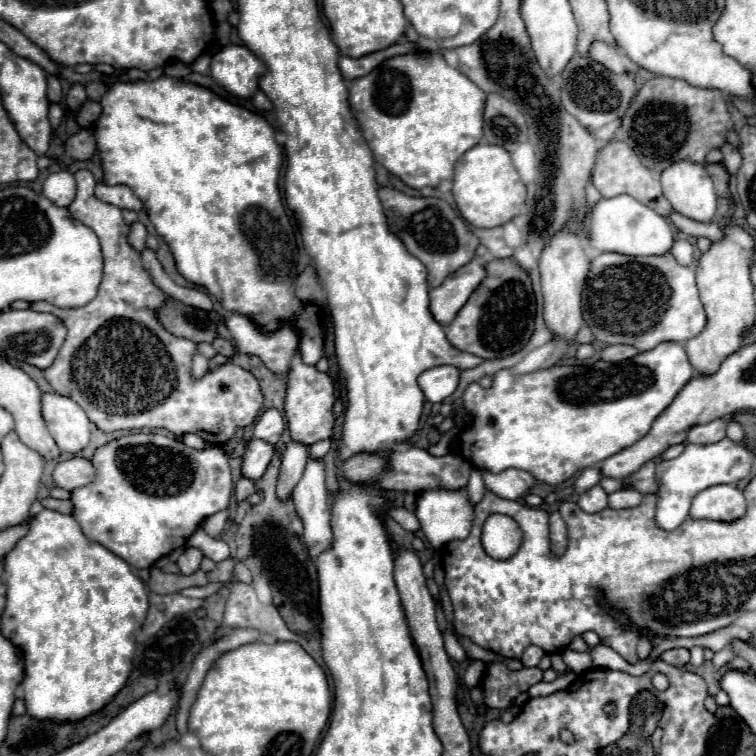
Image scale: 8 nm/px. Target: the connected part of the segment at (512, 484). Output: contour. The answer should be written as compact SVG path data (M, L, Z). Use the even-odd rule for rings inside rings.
M508 468L498 474L482 472L482 478L490 492L508 500L518 500L536 484L536 478L532 474L528 474L526 470L518 470L518 468Z

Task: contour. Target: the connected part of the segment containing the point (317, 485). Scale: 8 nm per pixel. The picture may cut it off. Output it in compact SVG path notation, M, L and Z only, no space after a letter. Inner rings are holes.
M308 460L306 470L298 486L294 488L292 500L296 504L298 516L304 522L304 544L312 560L326 552L332 544L332 526L330 526L330 506L328 492L324 484L324 466L318 460Z

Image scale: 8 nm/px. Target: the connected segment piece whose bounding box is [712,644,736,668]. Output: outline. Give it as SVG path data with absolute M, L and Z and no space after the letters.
M728 644L724 650L720 650L720 652L716 652L716 654L714 654L714 658L712 658L712 664L714 664L716 668L722 668L722 666L730 664L730 660L732 660L734 656L736 656L736 654L732 652L732 646Z

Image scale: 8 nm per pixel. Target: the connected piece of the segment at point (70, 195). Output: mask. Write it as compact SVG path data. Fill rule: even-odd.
M66 170L50 174L44 180L42 194L48 200L52 200L52 204L56 204L56 206L68 206L74 200L74 196L76 196L76 180Z

